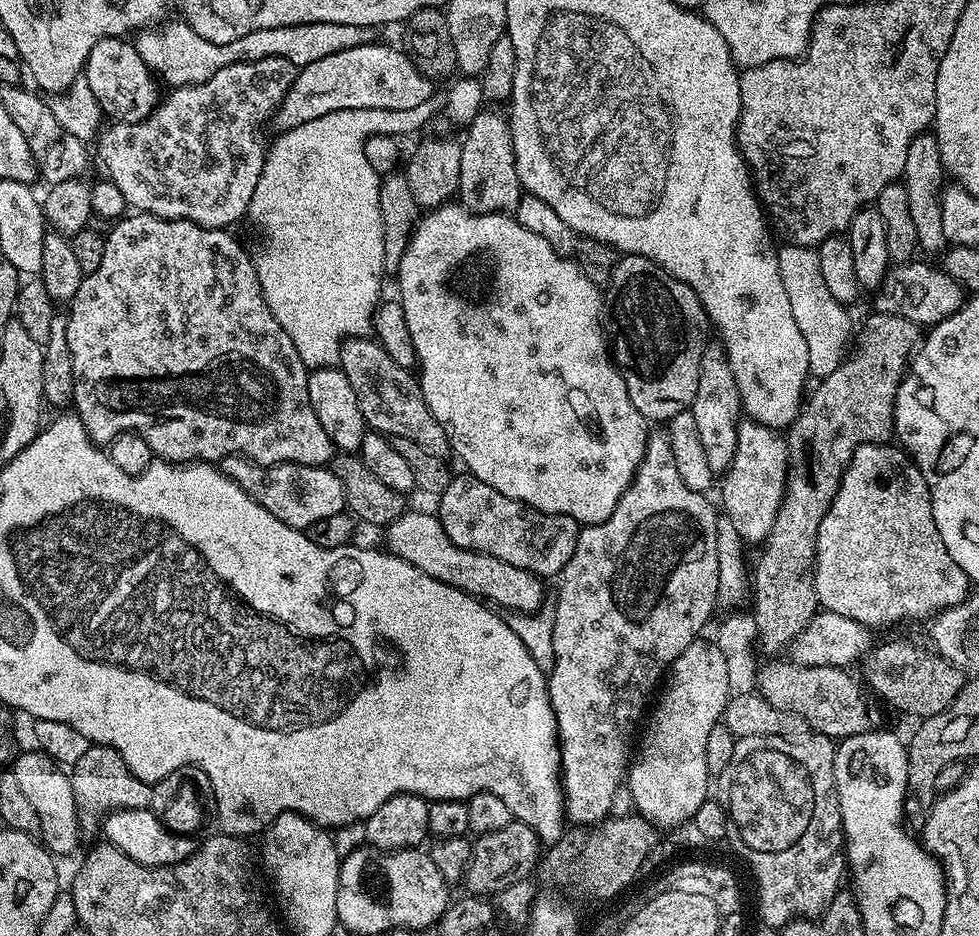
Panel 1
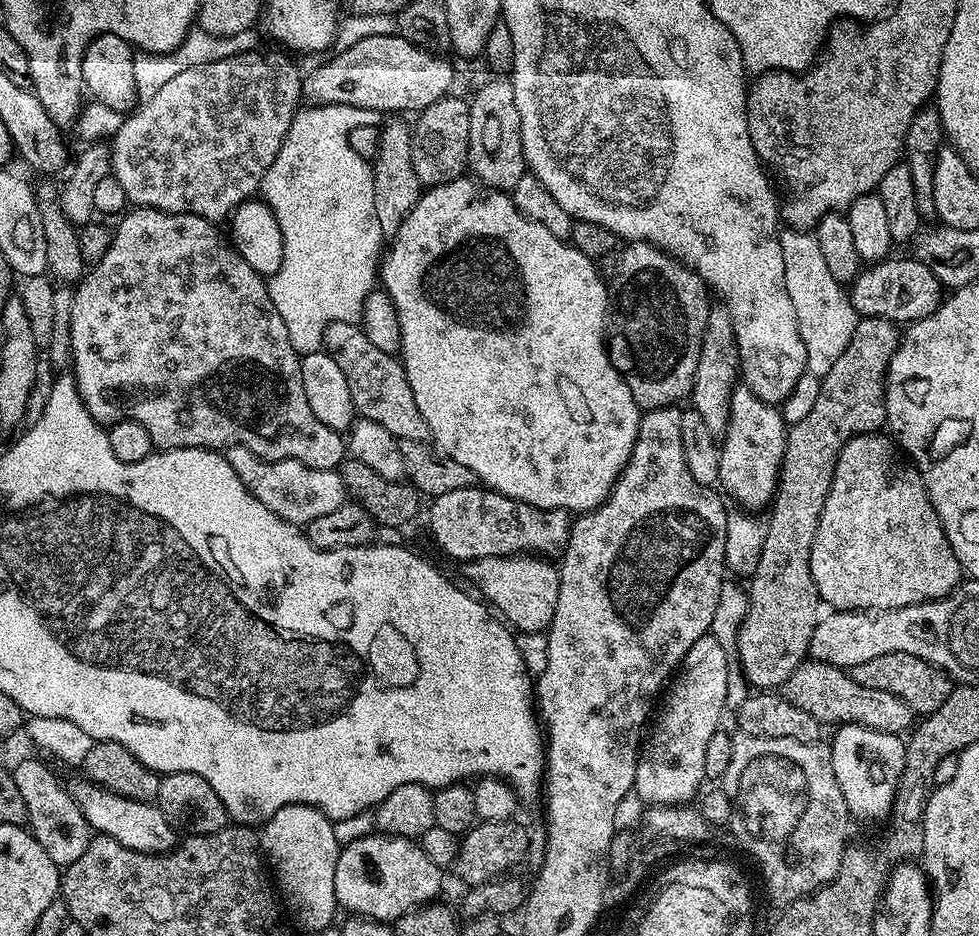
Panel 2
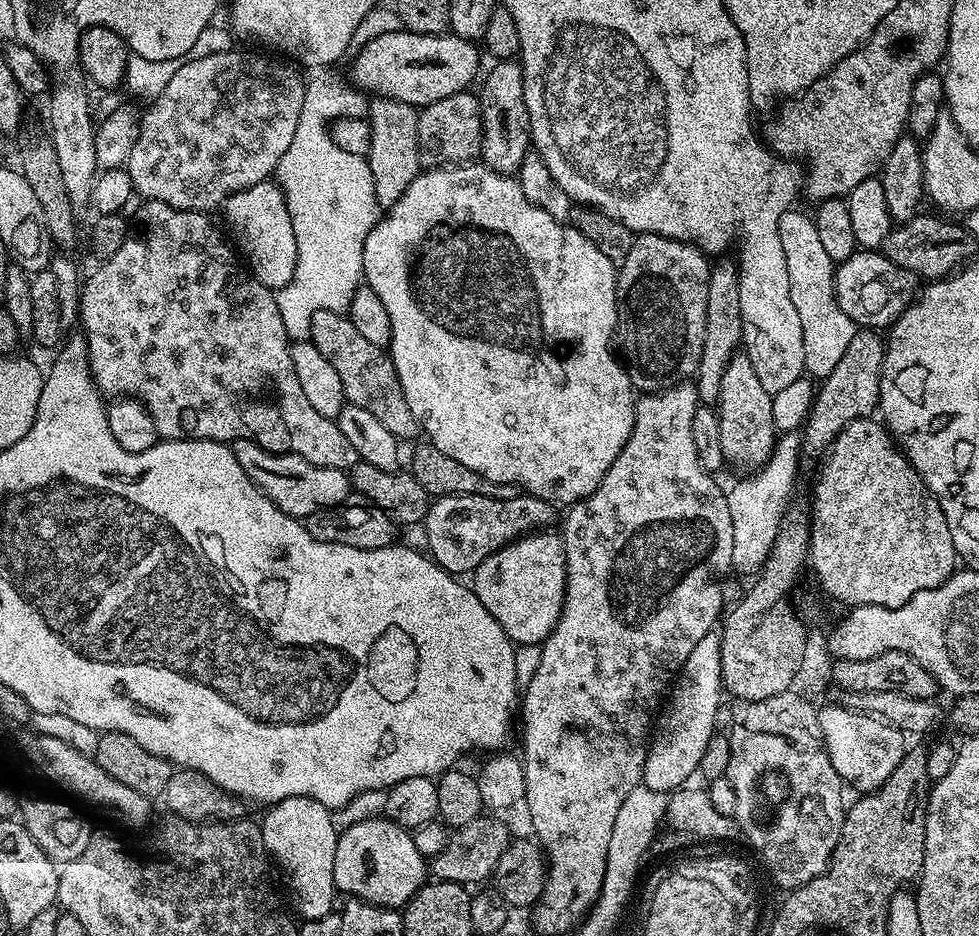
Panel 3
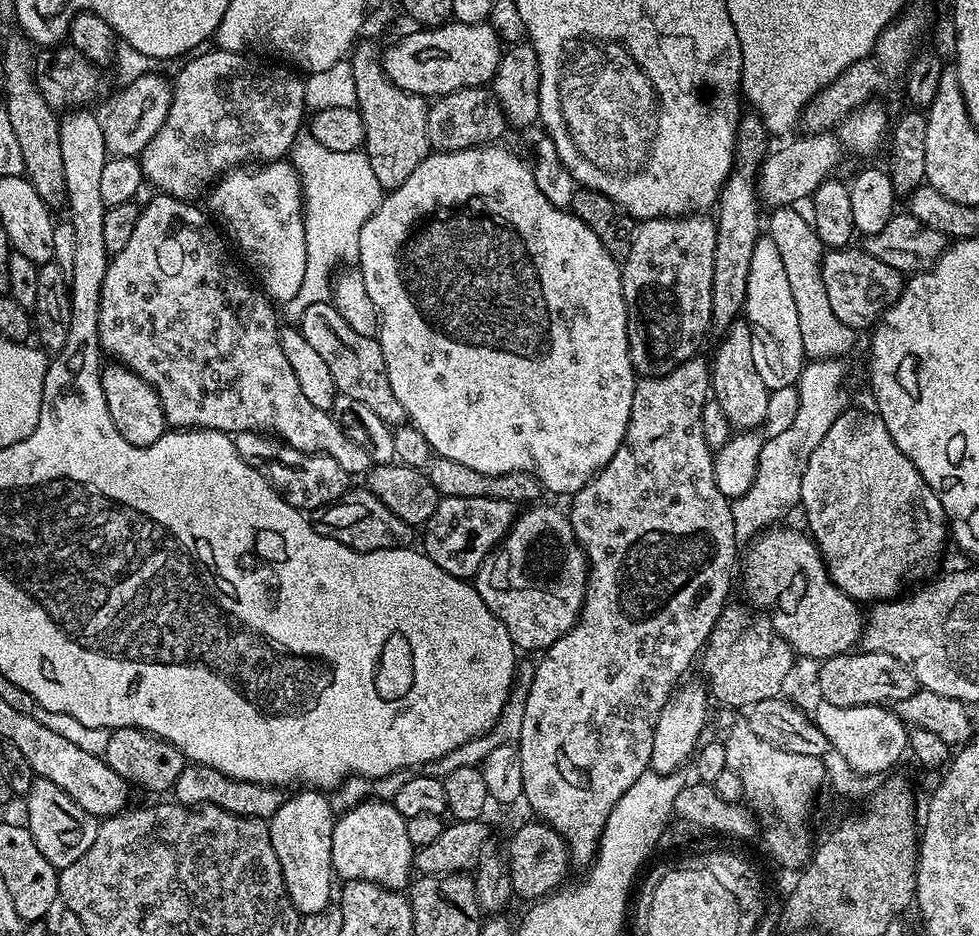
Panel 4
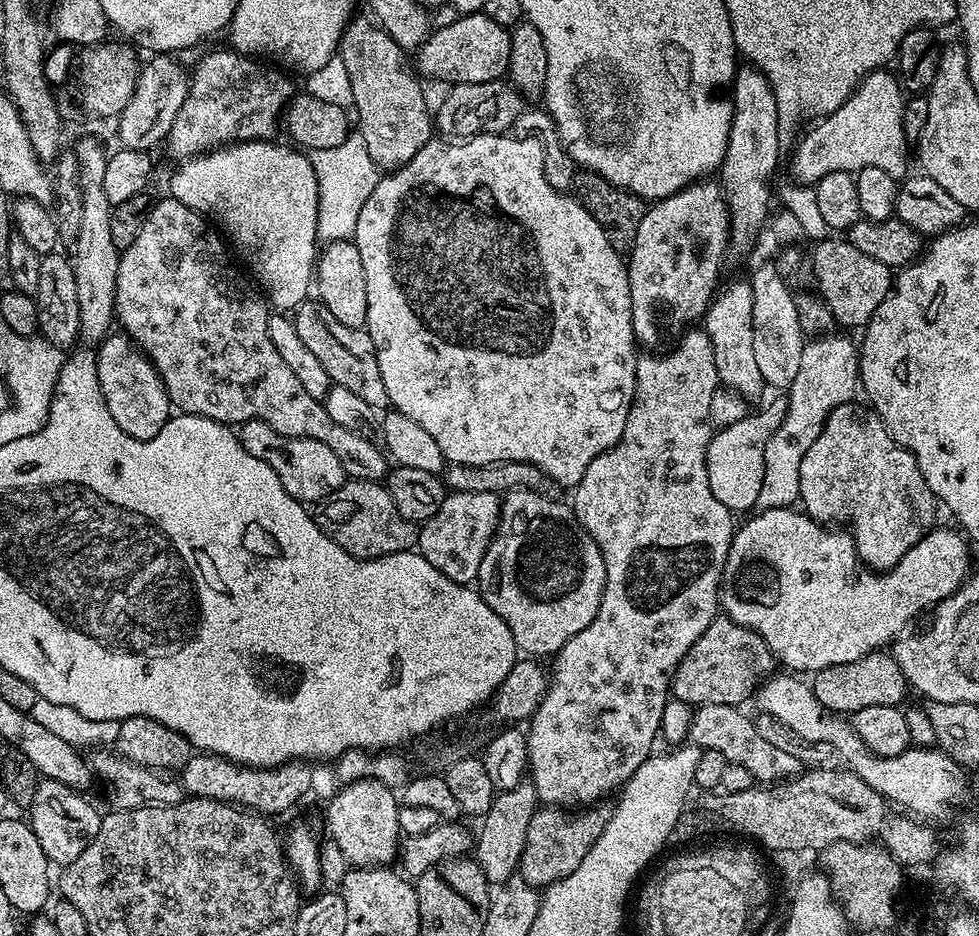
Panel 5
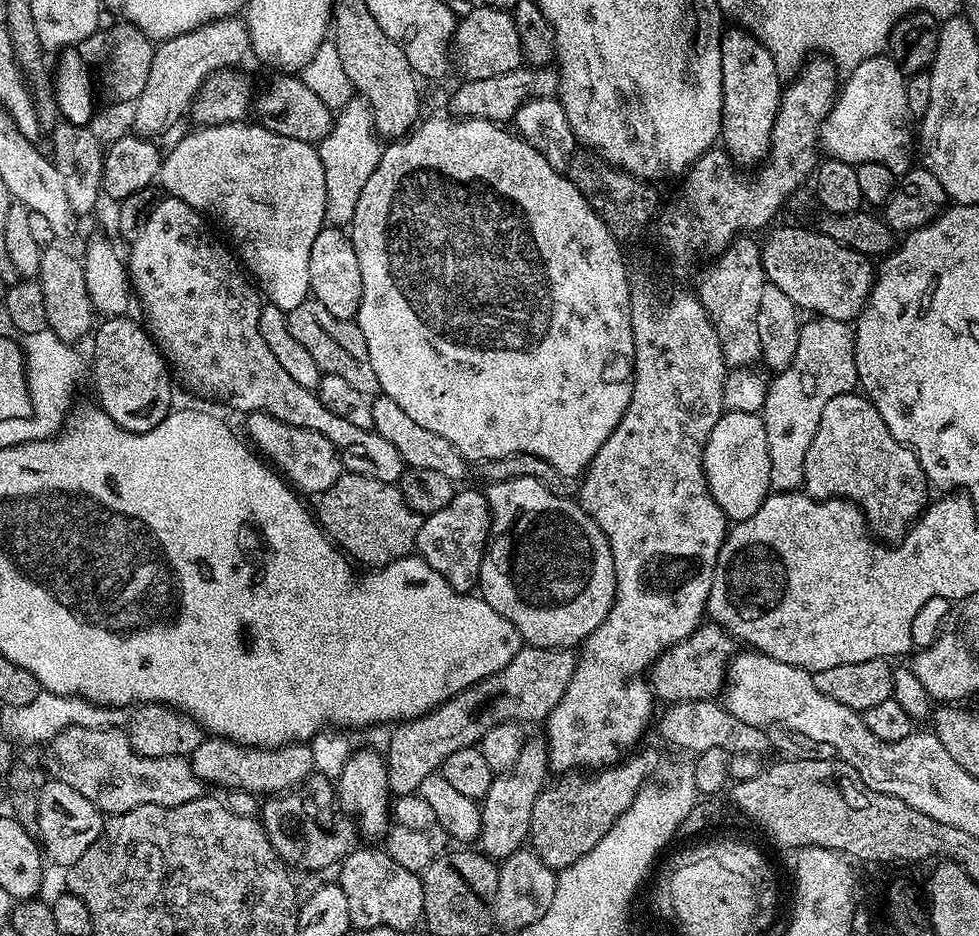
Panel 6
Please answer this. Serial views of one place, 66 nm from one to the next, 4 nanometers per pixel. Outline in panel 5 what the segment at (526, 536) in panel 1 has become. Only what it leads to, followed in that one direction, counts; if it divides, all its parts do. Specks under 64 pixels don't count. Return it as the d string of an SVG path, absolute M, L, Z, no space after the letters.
M452 492L445 495L438 514L423 521L418 528L418 551L446 578L455 584L471 585L480 575L480 566L484 563L484 551L500 527L500 509L502 500L495 492L490 494L466 494Z

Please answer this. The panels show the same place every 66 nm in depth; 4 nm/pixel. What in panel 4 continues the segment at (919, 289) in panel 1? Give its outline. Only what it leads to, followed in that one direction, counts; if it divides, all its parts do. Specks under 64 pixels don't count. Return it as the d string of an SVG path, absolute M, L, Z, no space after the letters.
M860 246L825 251L820 268L831 309L840 322L855 330L871 329L904 289L905 277L901 272L886 266L886 262L878 262L878 258L866 254Z

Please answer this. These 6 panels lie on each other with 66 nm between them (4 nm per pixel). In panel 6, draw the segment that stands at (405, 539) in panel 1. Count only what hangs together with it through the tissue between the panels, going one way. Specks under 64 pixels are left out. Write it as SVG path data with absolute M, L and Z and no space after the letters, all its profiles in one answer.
M510 478L510 482L488 484L486 495L492 512L492 530L480 563L479 595L516 627L525 645L567 649L572 644L579 645L602 626L616 600L616 571L606 534L575 499L550 494L534 478Z

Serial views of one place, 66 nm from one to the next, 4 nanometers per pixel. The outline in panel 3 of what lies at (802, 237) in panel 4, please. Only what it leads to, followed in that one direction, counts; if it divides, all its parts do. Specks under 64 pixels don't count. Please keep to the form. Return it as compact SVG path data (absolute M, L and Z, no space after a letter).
M789 208L779 218L778 234L785 253L790 298L793 299L794 310L801 320L805 373L809 377L823 380L834 370L834 366L850 346L858 326L838 306L833 284L835 263L819 241L815 221L796 210L798 209Z

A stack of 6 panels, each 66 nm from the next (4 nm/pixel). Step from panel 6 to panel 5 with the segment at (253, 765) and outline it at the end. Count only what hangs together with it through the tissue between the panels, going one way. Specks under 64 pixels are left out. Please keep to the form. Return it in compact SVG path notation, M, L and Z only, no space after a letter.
M210 752L193 754L190 762L181 768L178 779L189 797L198 800L221 800L223 804L235 804L253 814L273 818L279 812L288 812L304 795L311 793L313 765L303 760L292 760L277 768L248 768L236 764L225 756L214 756Z

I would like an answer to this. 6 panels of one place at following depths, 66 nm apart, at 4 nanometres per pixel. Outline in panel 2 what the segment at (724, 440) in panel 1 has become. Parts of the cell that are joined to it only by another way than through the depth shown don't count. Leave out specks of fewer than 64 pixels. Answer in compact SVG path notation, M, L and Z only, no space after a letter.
M716 302L708 309L706 334L702 334L702 350L698 354L698 370L694 370L694 386L690 397L690 407L698 410L698 415L706 422L714 437L723 437L724 431L728 429L730 398L738 387L739 376L740 355L738 342L734 338L734 322L723 303Z

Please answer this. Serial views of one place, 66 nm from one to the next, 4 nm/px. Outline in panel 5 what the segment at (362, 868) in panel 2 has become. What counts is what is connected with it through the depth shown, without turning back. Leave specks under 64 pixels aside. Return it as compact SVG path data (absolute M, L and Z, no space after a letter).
M376 779L356 780L343 785L336 796L327 801L328 832L345 860L353 868L388 866L397 859L402 833L398 826L401 805L393 789Z

